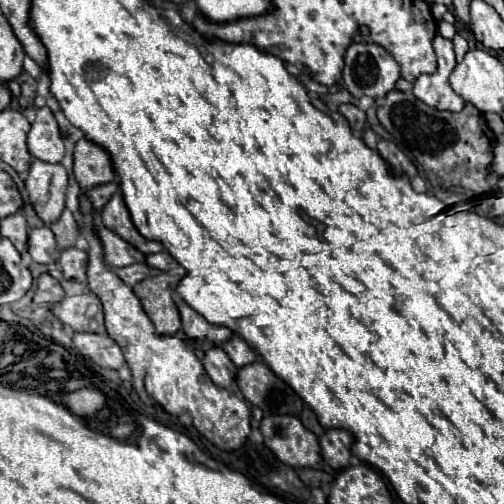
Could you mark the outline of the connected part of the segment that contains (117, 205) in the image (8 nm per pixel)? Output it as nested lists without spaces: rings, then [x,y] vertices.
[[[119,192],[113,194],[113,198],[101,210],[101,218],[103,218],[103,224],[109,230],[113,230],[115,234],[119,234],[123,240],[131,242],[131,246],[135,246],[139,252],[143,252],[143,254],[155,254],[155,252],[161,252],[163,250],[163,244],[161,242],[147,240],[147,238],[143,238],[137,232],[137,228],[131,222],[129,210],[127,210],[127,206],[123,202],[123,196]]]

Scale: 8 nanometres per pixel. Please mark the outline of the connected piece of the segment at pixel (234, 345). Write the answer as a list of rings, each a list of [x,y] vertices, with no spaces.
[[[231,336],[221,348],[225,350],[225,354],[231,358],[231,362],[237,368],[241,368],[241,366],[251,364],[251,362],[257,360],[257,354],[253,352],[253,348],[249,348],[247,342],[243,342],[239,336]]]

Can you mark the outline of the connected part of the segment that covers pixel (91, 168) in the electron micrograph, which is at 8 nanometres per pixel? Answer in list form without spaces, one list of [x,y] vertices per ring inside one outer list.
[[[81,138],[75,144],[73,176],[75,176],[75,182],[83,190],[89,190],[89,188],[115,180],[115,172],[113,172],[109,154],[85,138]]]

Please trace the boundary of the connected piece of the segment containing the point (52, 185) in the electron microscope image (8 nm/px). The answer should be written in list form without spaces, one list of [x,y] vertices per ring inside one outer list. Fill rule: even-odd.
[[[35,160],[31,164],[25,188],[33,210],[47,226],[53,224],[65,208],[67,182],[69,172],[63,164],[49,164],[43,160]]]

